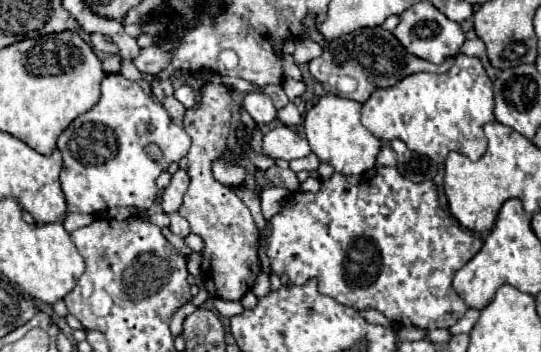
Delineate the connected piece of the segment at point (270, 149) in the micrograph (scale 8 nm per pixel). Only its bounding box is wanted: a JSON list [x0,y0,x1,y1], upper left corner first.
[263,125,311,161]

